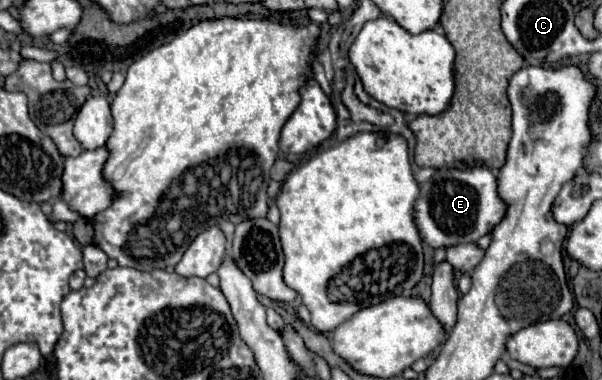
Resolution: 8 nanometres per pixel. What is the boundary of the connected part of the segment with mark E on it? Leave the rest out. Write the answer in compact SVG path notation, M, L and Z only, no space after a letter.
M484 166L470 170L438 170L432 180L420 184L420 196L414 204L414 222L418 234L434 250L476 242L480 236L488 234L502 218L504 204L500 204L500 196L496 192L496 178Z

